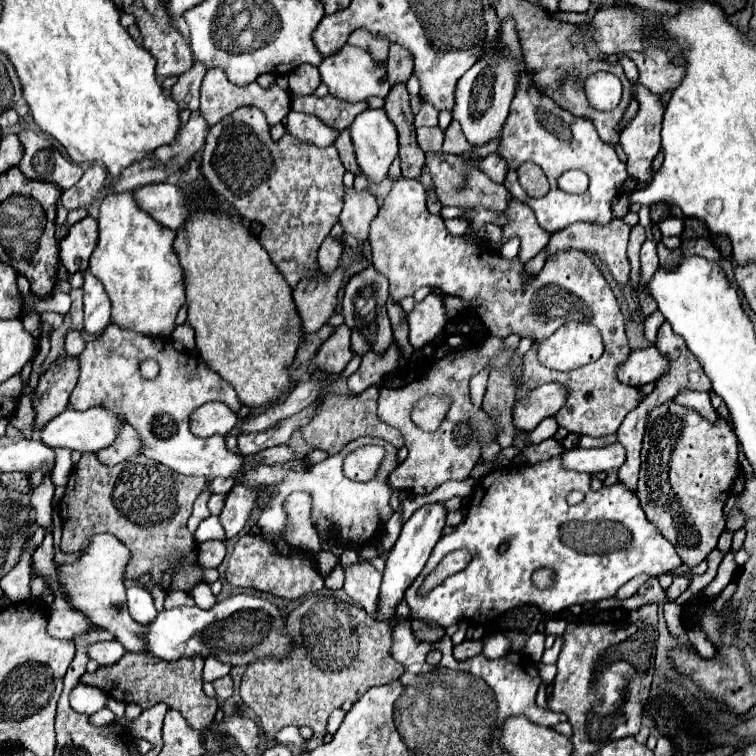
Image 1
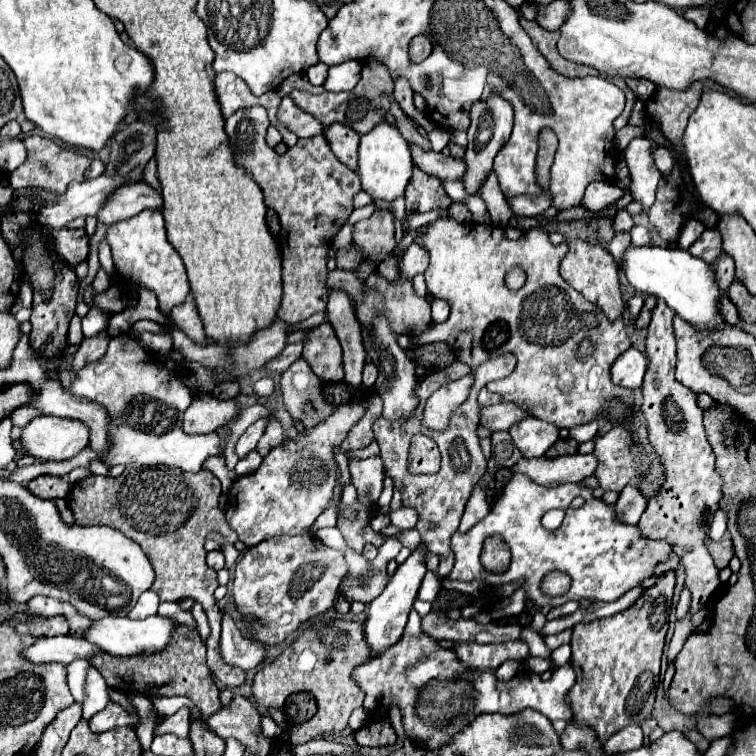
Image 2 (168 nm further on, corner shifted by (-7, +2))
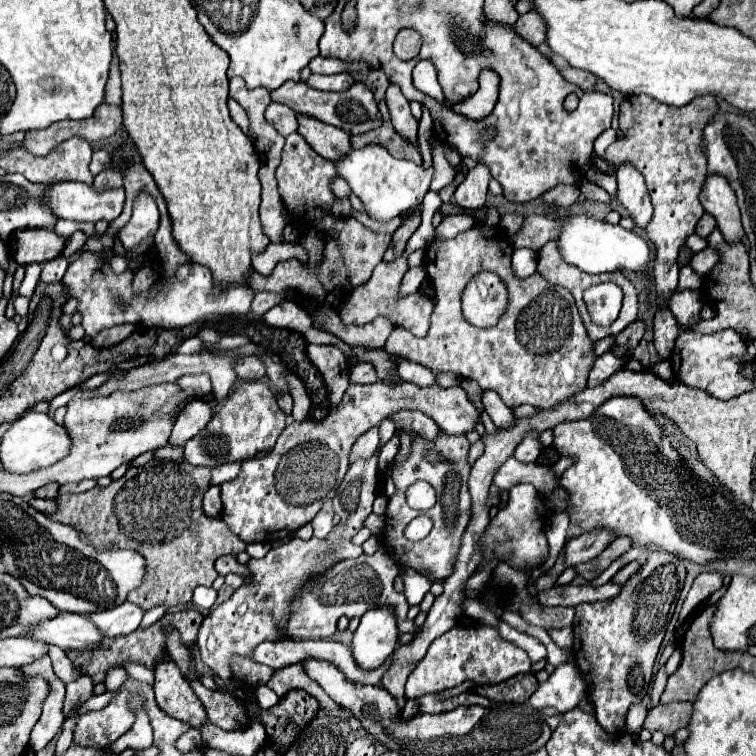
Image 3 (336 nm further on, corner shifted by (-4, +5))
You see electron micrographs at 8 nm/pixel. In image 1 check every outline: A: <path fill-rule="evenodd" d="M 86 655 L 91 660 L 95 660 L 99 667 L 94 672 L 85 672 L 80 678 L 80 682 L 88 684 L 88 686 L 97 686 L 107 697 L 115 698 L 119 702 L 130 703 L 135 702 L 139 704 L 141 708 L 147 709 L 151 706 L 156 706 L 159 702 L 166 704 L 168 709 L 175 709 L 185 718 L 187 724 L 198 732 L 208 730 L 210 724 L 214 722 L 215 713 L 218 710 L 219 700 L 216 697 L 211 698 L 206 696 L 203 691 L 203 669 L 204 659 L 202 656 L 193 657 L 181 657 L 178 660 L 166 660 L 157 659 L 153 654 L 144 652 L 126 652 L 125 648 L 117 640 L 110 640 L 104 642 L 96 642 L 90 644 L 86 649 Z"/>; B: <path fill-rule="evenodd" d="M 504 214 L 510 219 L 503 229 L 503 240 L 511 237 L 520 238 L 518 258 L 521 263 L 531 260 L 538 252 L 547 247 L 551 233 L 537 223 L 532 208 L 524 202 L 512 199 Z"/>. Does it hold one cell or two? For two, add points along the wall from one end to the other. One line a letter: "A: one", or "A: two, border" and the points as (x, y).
A: two, border (126, 652), (112, 663), (99, 666)
B: one

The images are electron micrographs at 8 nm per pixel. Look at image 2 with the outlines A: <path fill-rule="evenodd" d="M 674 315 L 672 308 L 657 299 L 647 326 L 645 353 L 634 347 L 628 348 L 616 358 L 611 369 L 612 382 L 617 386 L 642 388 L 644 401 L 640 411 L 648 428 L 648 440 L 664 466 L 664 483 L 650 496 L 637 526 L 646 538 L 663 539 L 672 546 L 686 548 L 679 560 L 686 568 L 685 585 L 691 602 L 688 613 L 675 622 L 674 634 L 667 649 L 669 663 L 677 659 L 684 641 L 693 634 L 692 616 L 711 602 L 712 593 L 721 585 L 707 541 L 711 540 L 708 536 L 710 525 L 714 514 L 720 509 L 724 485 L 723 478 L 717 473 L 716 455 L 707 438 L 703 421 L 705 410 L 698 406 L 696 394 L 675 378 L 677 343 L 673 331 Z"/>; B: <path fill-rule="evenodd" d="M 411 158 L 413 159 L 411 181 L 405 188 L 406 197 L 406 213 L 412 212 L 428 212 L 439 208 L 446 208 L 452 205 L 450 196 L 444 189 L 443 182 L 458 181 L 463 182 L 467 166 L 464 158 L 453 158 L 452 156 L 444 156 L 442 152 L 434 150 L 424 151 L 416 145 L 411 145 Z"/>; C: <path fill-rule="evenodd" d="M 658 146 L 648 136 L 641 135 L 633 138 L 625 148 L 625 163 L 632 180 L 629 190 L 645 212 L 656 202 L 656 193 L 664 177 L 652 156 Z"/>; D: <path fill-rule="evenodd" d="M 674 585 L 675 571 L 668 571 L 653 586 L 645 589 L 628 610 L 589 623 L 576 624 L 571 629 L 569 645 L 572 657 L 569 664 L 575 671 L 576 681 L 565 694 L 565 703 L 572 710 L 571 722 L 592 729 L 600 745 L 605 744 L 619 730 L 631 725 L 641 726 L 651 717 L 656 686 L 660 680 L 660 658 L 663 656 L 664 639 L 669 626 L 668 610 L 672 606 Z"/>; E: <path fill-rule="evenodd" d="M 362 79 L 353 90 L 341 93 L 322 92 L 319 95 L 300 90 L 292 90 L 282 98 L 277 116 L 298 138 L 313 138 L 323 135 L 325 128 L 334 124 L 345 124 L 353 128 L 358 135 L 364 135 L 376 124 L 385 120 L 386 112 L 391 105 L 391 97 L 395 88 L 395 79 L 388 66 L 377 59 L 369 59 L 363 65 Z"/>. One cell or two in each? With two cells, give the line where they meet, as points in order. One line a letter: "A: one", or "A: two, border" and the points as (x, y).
A: two, border (645, 353), (644, 355), (648, 363), (641, 381), (641, 387)
B: two, border (413, 163), (421, 169), (437, 175), (443, 181)
C: one
D: one
E: two, border (289, 94), (300, 108), (311, 113), (326, 127)

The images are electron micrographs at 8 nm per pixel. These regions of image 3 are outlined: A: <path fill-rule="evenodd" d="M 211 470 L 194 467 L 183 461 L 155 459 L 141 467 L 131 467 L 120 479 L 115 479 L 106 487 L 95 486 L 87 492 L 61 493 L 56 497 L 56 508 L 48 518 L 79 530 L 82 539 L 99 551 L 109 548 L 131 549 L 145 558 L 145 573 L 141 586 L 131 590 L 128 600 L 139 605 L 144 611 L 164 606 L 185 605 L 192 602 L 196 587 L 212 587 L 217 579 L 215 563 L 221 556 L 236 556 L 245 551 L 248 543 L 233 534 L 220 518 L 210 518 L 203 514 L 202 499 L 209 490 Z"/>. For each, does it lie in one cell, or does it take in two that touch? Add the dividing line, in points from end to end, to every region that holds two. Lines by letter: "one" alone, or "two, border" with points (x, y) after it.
A: one

